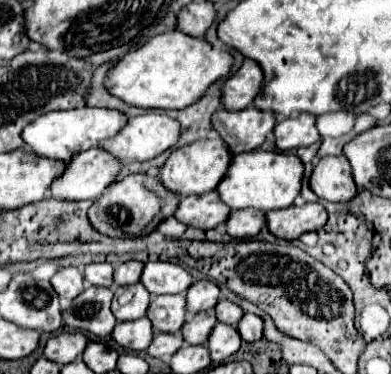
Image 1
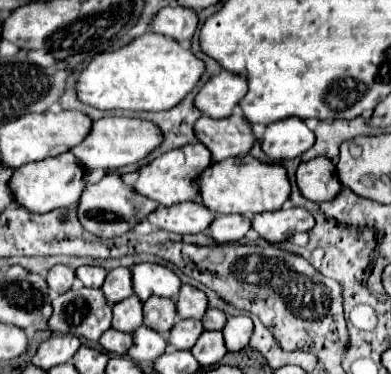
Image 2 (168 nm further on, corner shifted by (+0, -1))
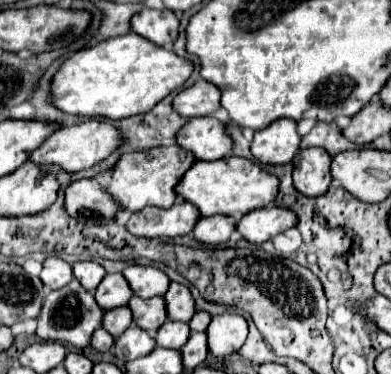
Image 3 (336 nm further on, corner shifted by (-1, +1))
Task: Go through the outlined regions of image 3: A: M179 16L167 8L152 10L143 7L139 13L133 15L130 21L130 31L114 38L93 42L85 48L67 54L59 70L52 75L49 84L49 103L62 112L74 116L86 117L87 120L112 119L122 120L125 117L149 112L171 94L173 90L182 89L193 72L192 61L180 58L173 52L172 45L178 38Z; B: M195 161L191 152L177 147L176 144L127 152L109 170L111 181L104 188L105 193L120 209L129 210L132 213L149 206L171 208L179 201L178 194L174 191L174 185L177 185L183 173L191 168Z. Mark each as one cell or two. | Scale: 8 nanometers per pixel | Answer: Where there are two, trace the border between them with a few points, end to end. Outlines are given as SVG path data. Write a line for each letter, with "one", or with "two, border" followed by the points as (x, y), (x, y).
A: two, border (129, 31), (145, 37), (152, 43), (171, 49)
B: one

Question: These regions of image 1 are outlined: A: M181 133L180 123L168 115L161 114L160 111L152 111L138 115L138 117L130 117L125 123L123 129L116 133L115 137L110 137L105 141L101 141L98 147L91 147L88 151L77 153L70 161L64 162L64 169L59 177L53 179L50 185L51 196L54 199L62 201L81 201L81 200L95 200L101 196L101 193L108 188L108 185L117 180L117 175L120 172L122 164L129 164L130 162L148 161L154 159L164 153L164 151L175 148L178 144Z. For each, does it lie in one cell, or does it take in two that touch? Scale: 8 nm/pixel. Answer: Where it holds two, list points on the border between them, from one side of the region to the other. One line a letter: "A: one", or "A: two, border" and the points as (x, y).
A: two, border (98, 147), (113, 155), (121, 164)

